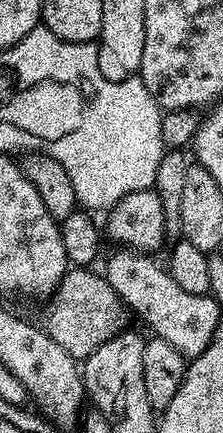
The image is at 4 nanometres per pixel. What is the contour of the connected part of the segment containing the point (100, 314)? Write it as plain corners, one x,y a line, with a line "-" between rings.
73,267
66,271
60,285
46,303
49,304
45,307
43,320
45,331
78,361
88,359
91,353
95,353
95,349
99,349
99,345
111,341
111,337
115,337
127,327
125,304
121,302
115,289
111,289
104,274
97,272
96,275
93,269

